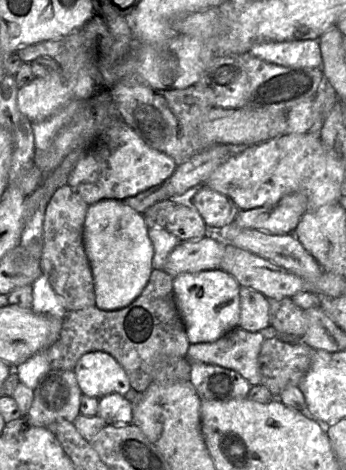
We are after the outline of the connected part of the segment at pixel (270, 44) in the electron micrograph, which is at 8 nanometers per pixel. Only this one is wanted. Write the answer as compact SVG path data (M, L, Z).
M318 39L262 40L256 42L250 54L263 60L293 68L322 69L322 55Z

